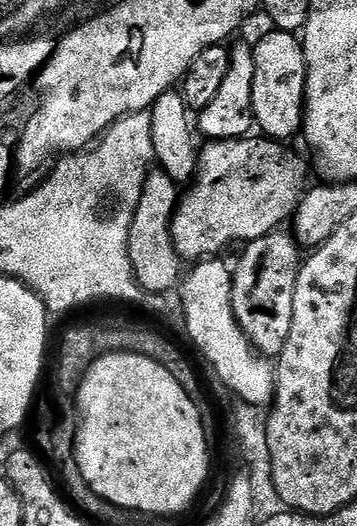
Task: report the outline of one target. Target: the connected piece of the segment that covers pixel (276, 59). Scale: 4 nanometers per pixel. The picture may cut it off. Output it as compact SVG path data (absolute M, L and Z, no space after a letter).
M270 30L267 36L262 36L258 40L258 44L253 45L254 61L256 62L256 78L252 78L252 106L254 107L254 123L269 139L277 140L279 142L289 141L289 136L299 135L300 129L304 124L304 105L306 102L306 55L302 49L301 39L293 32L280 32L277 30Z

